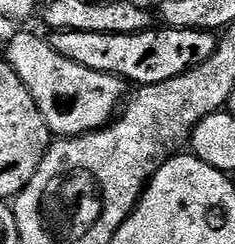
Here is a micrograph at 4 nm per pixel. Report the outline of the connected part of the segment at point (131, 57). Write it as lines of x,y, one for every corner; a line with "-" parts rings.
161,26
158,32
153,31
99,34
63,28
50,31
47,39
55,54
63,54
63,58
71,58
71,62
79,62
79,66
87,66
91,70
110,72
126,82
134,80
137,86
167,82
211,58
217,48
218,37
212,31
168,26

